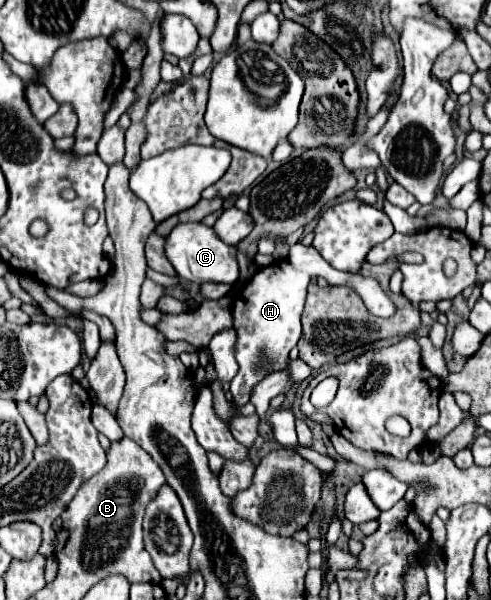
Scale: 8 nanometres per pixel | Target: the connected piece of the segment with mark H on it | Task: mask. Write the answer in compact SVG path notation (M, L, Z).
M295 243L287 259L279 259L267 267L261 267L233 301L231 313L233 313L233 327L237 331L237 341L233 351L239 363L239 373L231 381L231 395L237 405L245 405L249 401L249 393L253 385L259 383L267 373L285 369L289 351L297 345L301 337L301 311L305 305L307 287L317 277L323 277L329 285L353 287L367 303L367 309L371 309L371 313L377 317L389 317L395 313L395 305L381 291L375 279L337 271L329 263L325 263L313 247Z

